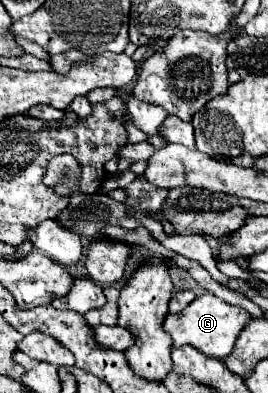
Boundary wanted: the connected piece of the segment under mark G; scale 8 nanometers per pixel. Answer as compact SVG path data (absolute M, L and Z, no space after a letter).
M205 293L205 295L199 295L187 309L183 309L179 313L169 313L163 327L173 337L173 347L193 345L195 349L203 351L205 355L223 359L233 351L239 333L245 329L245 325L249 321L251 321L251 315L245 309L229 305L223 299L219 299L211 293Z

